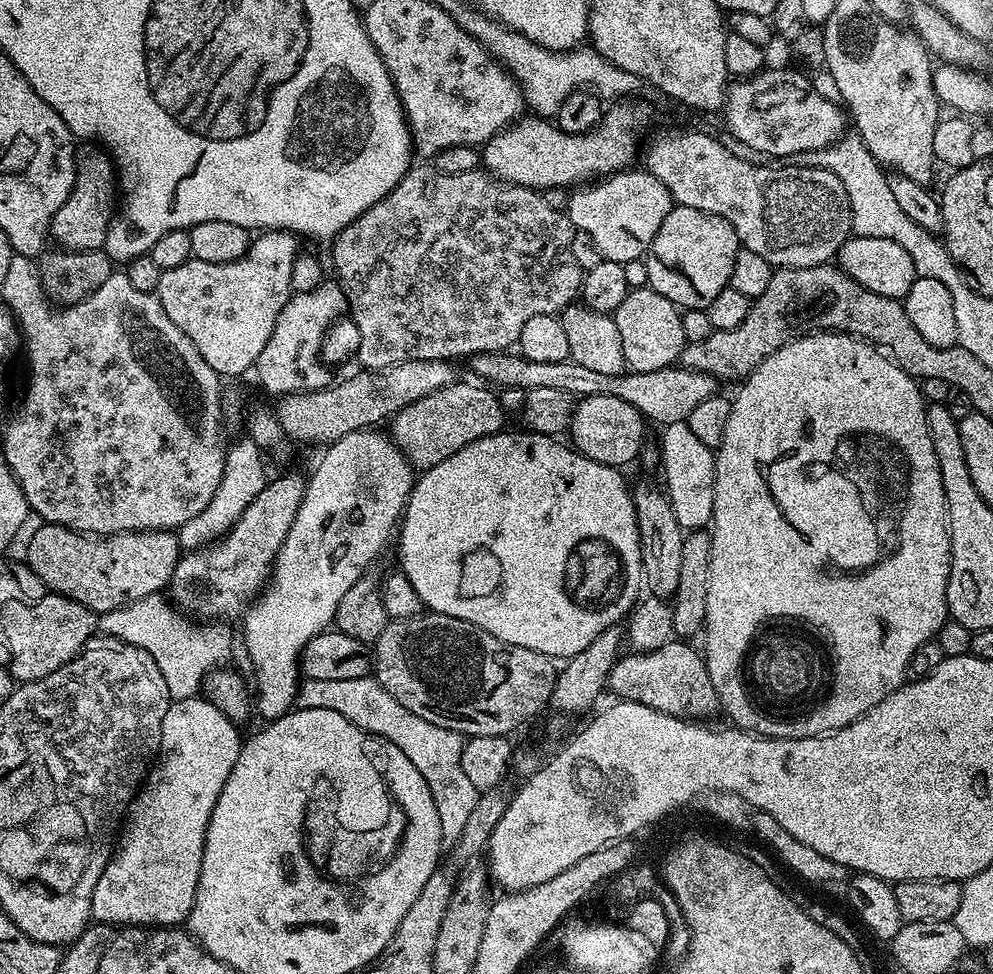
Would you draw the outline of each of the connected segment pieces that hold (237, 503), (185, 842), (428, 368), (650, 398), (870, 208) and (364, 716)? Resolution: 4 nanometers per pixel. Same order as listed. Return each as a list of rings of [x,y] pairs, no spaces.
[[[241,438],[233,448],[231,445],[225,451],[222,482],[218,482],[218,490],[214,490],[214,496],[200,514],[190,518],[190,522],[178,529],[181,549],[195,550],[219,540],[225,532],[230,531],[234,522],[238,522],[246,506],[250,506],[250,502],[254,502],[258,494],[262,494],[266,487],[266,479],[264,480],[264,460],[260,456],[263,456],[262,449],[247,438]]]
[[[203,695],[187,696],[181,700],[172,700],[166,710],[166,718],[162,718],[162,738],[160,750],[149,767],[144,783],[133,795],[132,802],[128,806],[126,815],[122,820],[122,831],[118,836],[111,858],[108,859],[106,870],[102,878],[98,878],[98,886],[94,886],[94,898],[92,899],[92,920],[102,924],[115,924],[117,926],[180,926],[185,923],[190,910],[196,901],[196,883],[202,870],[202,854],[204,853],[204,839],[210,822],[210,814],[214,814],[214,806],[218,802],[218,794],[222,794],[222,786],[226,778],[230,778],[230,770],[234,770],[234,762],[238,762],[242,735],[237,725],[224,713],[221,708],[211,704]]]
[[[407,360],[389,368],[360,370],[357,376],[341,384],[333,383],[316,392],[295,392],[279,397],[277,404],[280,405],[275,406],[274,413],[284,435],[293,441],[305,440],[308,444],[327,446],[351,432],[380,426],[383,420],[384,423],[391,421],[397,412],[410,406],[410,402],[418,402],[418,398],[426,398],[426,394],[434,390],[457,383],[458,376],[452,368],[447,360]]]
[[[508,350],[503,352],[485,352],[471,357],[470,364],[472,364],[473,370],[478,375],[485,376],[485,378],[480,378],[483,378],[492,386],[500,384],[499,387],[501,389],[516,388],[527,390],[529,388],[537,388],[538,386],[554,386],[558,390],[570,393],[573,398],[617,396],[622,398],[622,402],[630,402],[630,406],[634,406],[642,413],[645,421],[652,423],[653,420],[657,426],[687,421],[690,410],[694,410],[694,406],[698,406],[698,402],[706,402],[706,398],[717,395],[718,392],[718,388],[716,388],[718,387],[718,381],[715,376],[679,366],[663,368],[662,370],[650,370],[649,372],[633,372],[628,370],[619,376],[610,376],[608,374],[597,374],[595,370],[589,370],[586,366],[578,366],[578,362],[574,362],[571,358],[562,362],[530,362],[519,354],[511,356],[512,354]]]
[[[845,134],[829,147],[819,148],[817,152],[805,152],[802,160],[805,164],[815,164],[818,168],[828,168],[834,174],[838,174],[850,198],[852,231],[855,235],[866,238],[890,238],[890,242],[898,242],[898,246],[902,246],[902,250],[910,254],[917,276],[934,278],[942,282],[942,286],[950,290],[950,298],[957,301],[972,302],[975,301],[972,299],[977,299],[975,287],[966,282],[965,273],[948,255],[943,239],[934,238],[933,233],[922,230],[916,222],[906,218],[904,211],[898,207],[898,202],[890,191],[890,182],[885,169],[872,157],[859,135]]]
[[[371,675],[362,678],[301,679],[296,690],[295,707],[334,710],[334,714],[342,714],[342,718],[354,726],[398,746],[398,750],[402,750],[402,754],[414,762],[418,774],[422,774],[430,786],[434,806],[438,806],[445,841],[459,840],[462,830],[466,830],[466,822],[474,811],[478,795],[474,782],[470,782],[470,778],[466,778],[466,770],[462,770],[465,737],[459,732],[446,730],[446,726],[434,726],[434,722],[426,722],[426,718],[418,718],[414,710],[406,710],[406,706],[402,706],[402,702],[398,702],[398,698],[390,695]]]

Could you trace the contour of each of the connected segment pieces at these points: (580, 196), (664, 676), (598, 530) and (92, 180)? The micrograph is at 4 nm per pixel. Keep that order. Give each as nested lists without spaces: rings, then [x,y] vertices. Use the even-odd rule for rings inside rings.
[[[632,171],[614,172],[577,187],[566,207],[566,215],[572,221],[573,229],[580,234],[585,232],[603,259],[622,265],[641,259],[647,253],[654,242],[654,234],[658,234],[658,226],[666,222],[666,214],[670,214],[674,206],[670,190],[666,190],[666,186],[662,186],[652,172]]]
[[[669,642],[653,652],[621,655],[608,673],[607,687],[616,695],[613,697],[638,702],[642,706],[662,710],[662,714],[680,716],[684,720],[708,718],[718,708],[714,682],[710,682],[703,655],[688,644],[691,643]]]
[[[501,430],[494,435],[483,436],[481,440],[470,442],[466,446],[462,446],[462,450],[458,450],[454,454],[450,454],[450,458],[446,458],[442,462],[438,462],[438,466],[427,469],[423,473],[424,476],[415,481],[412,485],[412,493],[408,495],[408,503],[404,505],[404,515],[398,525],[398,540],[400,536],[400,564],[399,571],[406,574],[406,578],[410,578],[410,586],[414,586],[414,590],[418,590],[418,598],[421,605],[427,611],[437,612],[438,614],[446,614],[450,618],[462,618],[466,622],[470,622],[474,626],[478,626],[482,630],[486,630],[490,634],[494,634],[494,638],[498,638],[502,642],[506,642],[510,646],[522,646],[526,650],[538,650],[542,654],[553,658],[571,658],[577,656],[582,650],[586,650],[586,646],[590,646],[590,642],[594,642],[594,638],[598,638],[598,634],[602,634],[602,630],[607,628],[615,628],[627,617],[632,611],[632,605],[638,599],[638,593],[642,588],[642,562],[640,561],[640,543],[638,542],[638,530],[636,529],[636,515],[634,514],[634,506],[632,505],[632,494],[630,484],[624,481],[623,471],[620,468],[611,468],[602,462],[594,462],[590,458],[586,458],[575,448],[567,443],[559,444],[561,441],[555,436],[544,436],[540,432],[529,432],[527,430],[519,430],[520,432],[508,432],[509,430]]]
[[[84,142],[76,149],[75,164],[75,184],[70,198],[62,204],[52,219],[50,236],[65,251],[99,251],[103,247],[118,204],[115,163],[103,147],[92,142]]]

